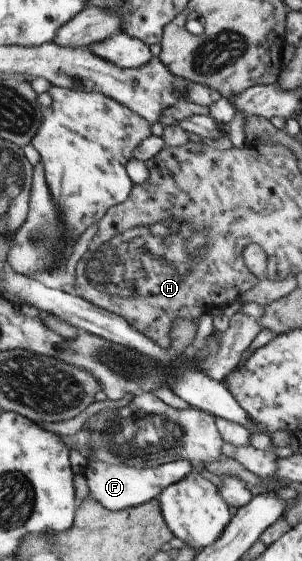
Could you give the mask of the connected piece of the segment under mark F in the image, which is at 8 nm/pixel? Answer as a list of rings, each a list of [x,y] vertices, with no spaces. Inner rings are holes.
[[[87,459],[87,466],[84,468],[83,476],[85,478],[89,493],[88,496],[96,499],[104,508],[111,511],[124,510],[131,506],[138,506],[165,489],[168,485],[183,479],[191,469],[192,464],[187,460],[175,460],[158,465],[156,467],[143,466],[143,459],[135,459],[135,465],[107,465],[101,461]]]

